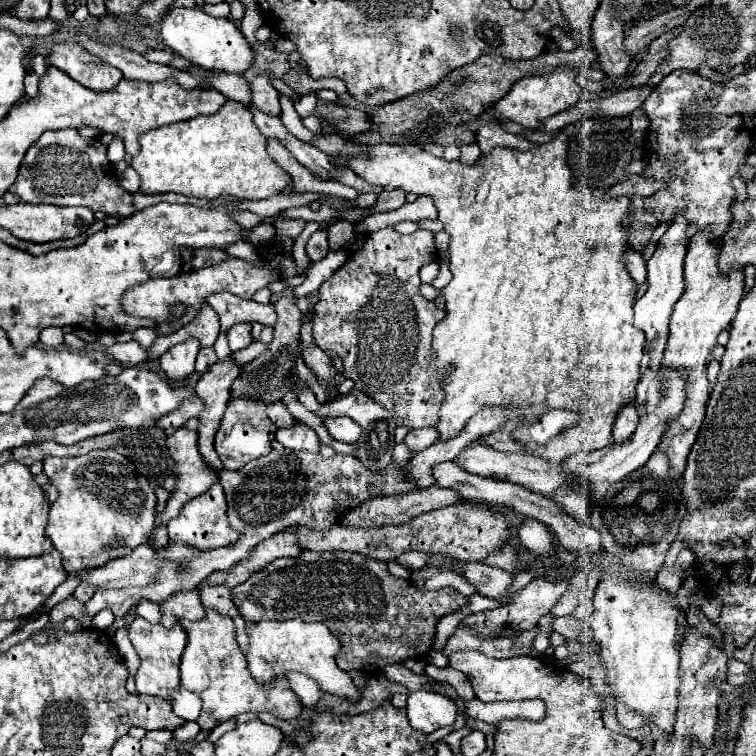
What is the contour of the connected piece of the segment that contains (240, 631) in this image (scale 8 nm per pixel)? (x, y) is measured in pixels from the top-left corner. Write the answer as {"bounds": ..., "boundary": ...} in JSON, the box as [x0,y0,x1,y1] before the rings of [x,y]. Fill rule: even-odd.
{"bounds":[200,581,248,651],"boundary":[[[206,581],[200,584],[200,597],[202,597],[202,605],[208,607],[208,609],[214,609],[222,615],[230,615],[234,619],[234,625],[236,625],[236,641],[240,645],[240,649],[244,651],[248,647],[248,637],[244,633],[244,619],[242,615],[236,611],[238,607],[234,605],[232,601],[232,591],[222,583],[222,585],[209,585]]]}

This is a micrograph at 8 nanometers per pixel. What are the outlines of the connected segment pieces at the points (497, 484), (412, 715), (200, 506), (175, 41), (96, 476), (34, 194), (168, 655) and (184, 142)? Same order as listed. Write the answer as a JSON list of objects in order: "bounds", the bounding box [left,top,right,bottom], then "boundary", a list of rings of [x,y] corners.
[{"bounds":[432,461,602,553],"boundary":[[[452,461],[446,463],[438,463],[432,467],[432,477],[434,477],[434,485],[436,487],[448,487],[458,491],[464,499],[474,499],[474,501],[482,501],[488,505],[496,505],[496,507],[508,507],[516,513],[528,515],[532,519],[538,519],[542,523],[546,523],[546,527],[550,527],[550,531],[554,533],[554,537],[560,541],[560,545],[568,551],[578,551],[578,553],[596,553],[602,549],[600,545],[600,533],[588,523],[588,521],[578,521],[574,517],[570,517],[568,513],[564,513],[552,499],[542,497],[538,493],[532,493],[524,487],[518,487],[514,483],[504,483],[504,481],[496,481],[496,479],[488,479],[488,477],[480,477],[480,475],[472,475],[466,473],[462,469],[458,469]]]},{"bounds":[408,691,458,733],"boundary":[[[414,691],[408,695],[408,721],[414,729],[432,733],[456,721],[458,707],[452,699],[430,691]]]},{"bounds":[168,483,240,549],"boundary":[[[214,483],[206,493],[190,499],[188,503],[182,505],[182,511],[178,517],[174,517],[168,525],[168,537],[172,541],[182,541],[192,547],[200,549],[216,549],[216,547],[226,547],[238,541],[240,533],[230,527],[228,517],[226,517],[226,495],[222,491],[220,483]]]},{"bounds":[160,9,254,73],"boundary":[[[172,9],[160,23],[160,37],[172,53],[188,59],[196,67],[210,71],[242,73],[254,59],[248,41],[230,19],[212,17],[202,9]]]},{"bounds":[42,451,156,575],"boundary":[[[92,451],[82,457],[46,457],[42,463],[50,483],[60,491],[60,497],[50,505],[46,535],[62,553],[62,565],[68,575],[102,567],[110,559],[128,555],[134,547],[148,541],[156,523],[156,495],[130,459],[116,451]]]},{"bounds":[10,129,134,217],"boundary":[[[76,129],[46,131],[26,152],[14,185],[10,187],[22,203],[48,203],[58,207],[82,205],[90,211],[102,211],[112,217],[130,217],[134,209],[134,195],[124,191],[116,175],[110,173],[106,147],[100,139],[84,139]]]},{"bounds":[130,617,186,699],"boundary":[[[136,617],[130,623],[130,641],[140,657],[140,667],[136,671],[138,693],[140,695],[158,695],[158,697],[170,699],[168,691],[178,689],[178,683],[180,683],[178,665],[180,665],[180,655],[186,647],[186,631],[180,625],[166,629],[160,623],[154,625],[142,617]]]},{"bounds":[132,101,292,199],"boundary":[[[228,101],[214,115],[180,121],[140,135],[140,153],[132,157],[132,169],[140,175],[140,193],[180,193],[198,199],[234,195],[240,199],[266,199],[280,193],[292,179],[266,153],[266,137],[254,127],[252,113],[236,101]]]}]

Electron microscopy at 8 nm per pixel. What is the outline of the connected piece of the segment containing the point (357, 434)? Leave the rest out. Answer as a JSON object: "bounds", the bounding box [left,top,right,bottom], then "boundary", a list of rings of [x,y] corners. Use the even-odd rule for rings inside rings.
{"bounds":[326,417,362,443],"boundary":[[[338,417],[326,423],[326,429],[332,439],[342,443],[356,443],[362,437],[362,427],[358,427],[350,417]]]}

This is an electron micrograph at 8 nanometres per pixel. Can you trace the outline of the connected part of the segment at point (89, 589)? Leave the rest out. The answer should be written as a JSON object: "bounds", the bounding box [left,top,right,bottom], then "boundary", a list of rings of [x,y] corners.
{"bounds":[74,583,96,601],"boundary":[[[80,583],[78,587],[76,587],[76,591],[74,591],[74,597],[78,599],[78,601],[88,601],[92,595],[94,595],[94,591],[96,591],[96,587],[94,585],[90,585],[90,583]]]}

